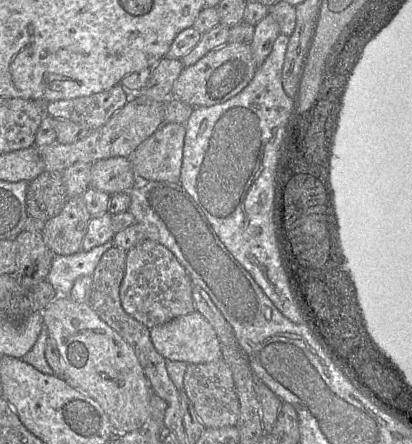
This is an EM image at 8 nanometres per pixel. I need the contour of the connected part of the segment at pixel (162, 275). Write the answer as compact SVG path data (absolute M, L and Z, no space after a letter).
M145 238L127 251L125 275L120 286L121 303L130 316L148 328L193 313L192 290L186 270L165 246Z

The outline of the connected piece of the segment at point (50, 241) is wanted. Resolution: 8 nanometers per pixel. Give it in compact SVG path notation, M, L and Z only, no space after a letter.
M81 197L69 198L62 211L41 225L44 241L53 256L82 251L82 241L91 219Z

